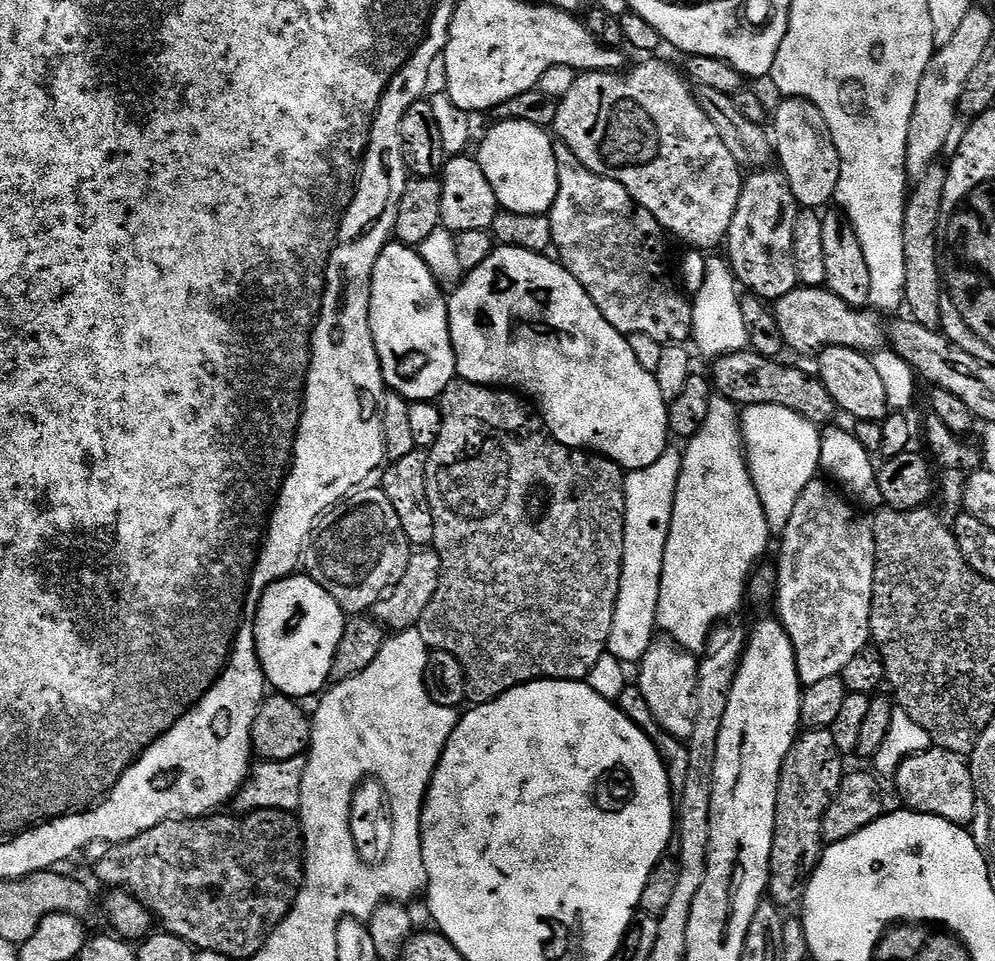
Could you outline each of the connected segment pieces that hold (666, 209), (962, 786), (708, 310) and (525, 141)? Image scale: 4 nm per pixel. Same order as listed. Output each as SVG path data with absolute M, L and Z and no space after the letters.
M648 58L644 64L644 68L636 68L629 76L625 74L584 74L579 77L578 83L574 86L572 92L567 92L562 97L562 125L564 124L564 144L568 148L572 148L572 152L576 156L580 156L580 160L586 166L587 171L593 174L603 174L612 180L618 180L622 186L628 188L628 193L636 197L637 204L646 210L652 212L652 217L659 220L661 226L665 228L673 237L684 236L688 246L702 246L698 244L720 244L725 243L728 231L732 225L733 215L740 206L740 190L742 187L742 175L740 176L740 168L732 160L720 160L720 156L716 152L704 152L704 112L701 101L692 97L691 83L684 84L685 77L683 75L676 76L676 72L672 68L668 68L668 64L664 60L656 60L660 58Z
M931 747L927 752L910 758L902 765L894 777L894 788L899 799L904 800L913 812L925 812L938 818L946 818L951 824L971 825L971 820L978 816L978 789L972 779L969 761L959 752L948 752L945 748Z
M709 255L705 284L695 297L692 308L692 332L694 344L697 344L706 355L712 356L711 358L728 356L731 352L743 352L749 347L750 333L740 305L741 299L742 292L736 276L732 273L731 264L723 255Z
M501 120L493 125L480 144L478 159L486 178L490 178L490 184L494 186L494 194L501 209L514 214L551 213L560 193L562 173L560 173L560 160L556 157L556 148L548 137L549 133L543 128L521 120Z

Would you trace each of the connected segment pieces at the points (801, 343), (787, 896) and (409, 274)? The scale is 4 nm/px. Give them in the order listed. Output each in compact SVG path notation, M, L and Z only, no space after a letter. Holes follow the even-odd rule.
M797 286L790 294L775 301L774 315L780 325L785 345L800 352L819 353L826 348L852 348L855 352L875 353L883 349L884 324L881 313L850 306L827 287L806 288Z
M808 730L796 741L796 747L780 771L780 801L776 807L776 847L774 884L780 904L799 905L806 885L824 855L824 815L838 794L846 775L845 757L830 730ZM805 735L805 736L804 736Z
M389 242L382 250L372 271L372 297L370 298L370 326L374 334L385 385L409 402L426 400L436 402L457 379L456 351L450 334L448 296L434 278L430 266L421 258L413 245Z

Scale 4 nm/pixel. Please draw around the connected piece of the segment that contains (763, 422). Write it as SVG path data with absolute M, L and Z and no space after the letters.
M749 404L742 412L742 435L748 469L752 471L752 481L764 506L768 527L783 530L794 514L800 495L821 471L821 429L802 418L802 414L786 410L786 406Z

